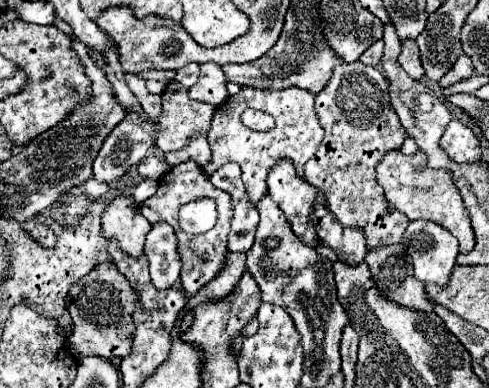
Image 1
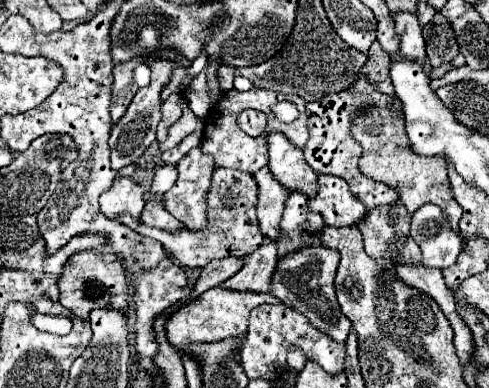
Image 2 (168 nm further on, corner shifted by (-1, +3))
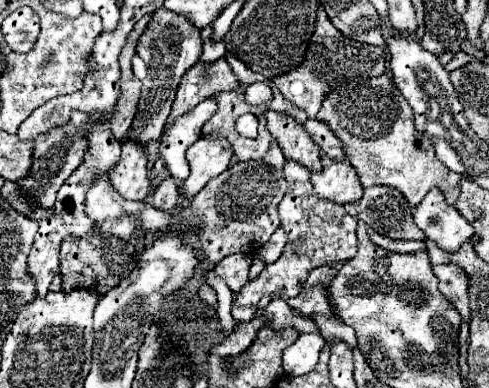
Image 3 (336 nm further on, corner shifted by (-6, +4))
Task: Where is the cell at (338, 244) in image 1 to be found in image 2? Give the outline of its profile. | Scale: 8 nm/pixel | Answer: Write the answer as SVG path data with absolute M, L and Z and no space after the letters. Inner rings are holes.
M319 175L319 191L309 199L309 207L333 227L355 225L365 217L365 205L341 177L333 175Z

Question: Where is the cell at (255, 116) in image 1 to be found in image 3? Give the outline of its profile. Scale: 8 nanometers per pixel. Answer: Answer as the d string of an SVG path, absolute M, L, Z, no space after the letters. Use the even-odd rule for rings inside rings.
M244 114L236 122L236 130L246 136L246 138L256 138L256 128L258 128L258 118L254 114Z

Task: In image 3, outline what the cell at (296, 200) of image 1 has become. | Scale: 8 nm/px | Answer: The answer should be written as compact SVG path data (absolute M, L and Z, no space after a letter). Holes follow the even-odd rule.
M268 110L266 118L268 118L268 132L282 148L286 160L294 160L304 168L308 168L310 172L322 170L320 148L310 140L310 136L300 124L296 124L290 116L278 114L274 110Z

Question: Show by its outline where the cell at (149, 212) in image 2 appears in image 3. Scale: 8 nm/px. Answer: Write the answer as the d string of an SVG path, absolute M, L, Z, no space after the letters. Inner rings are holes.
M166 178L156 188L156 192L152 196L152 204L154 204L154 208L158 208L162 212L172 212L176 202L178 202L178 184L174 184L172 178Z

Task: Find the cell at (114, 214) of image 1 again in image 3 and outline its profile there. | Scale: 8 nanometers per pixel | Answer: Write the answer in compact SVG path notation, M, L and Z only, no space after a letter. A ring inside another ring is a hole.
M134 142L122 144L122 156L114 166L114 172L110 172L110 182L122 198L140 200L140 202L146 200L150 190L146 164L148 160L140 144Z

